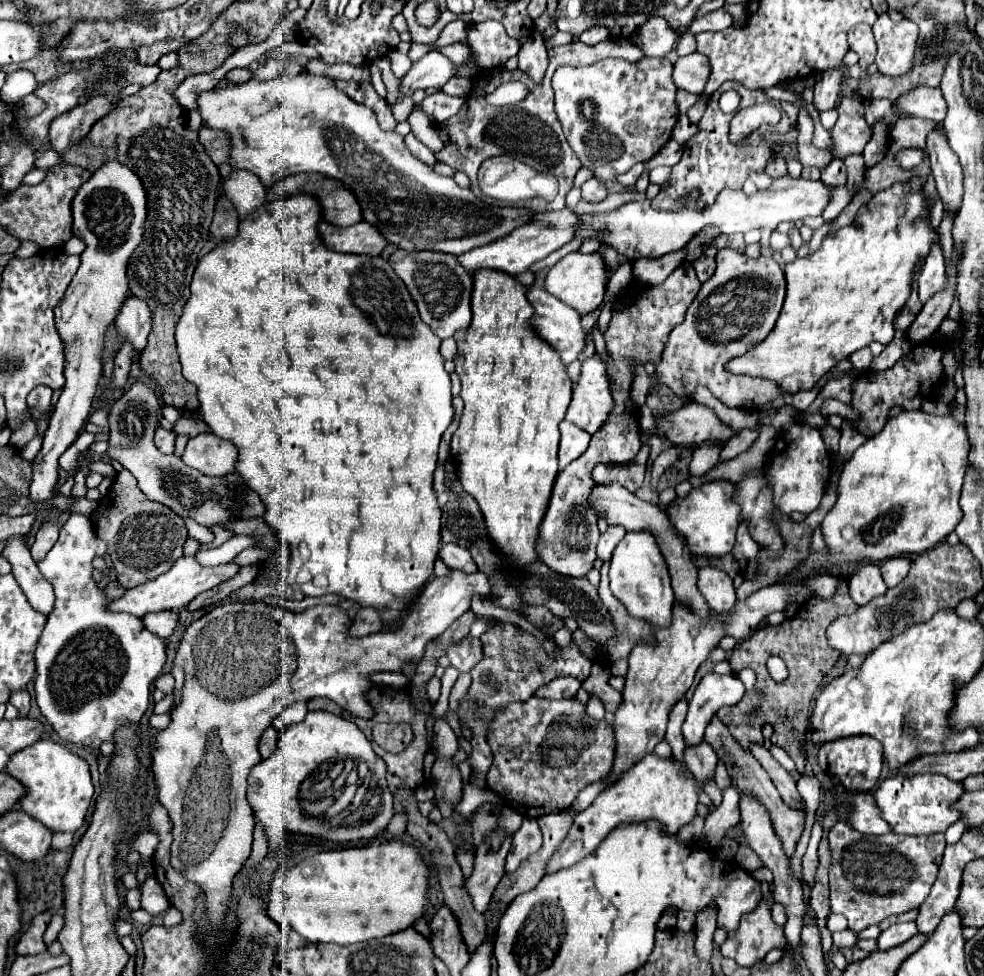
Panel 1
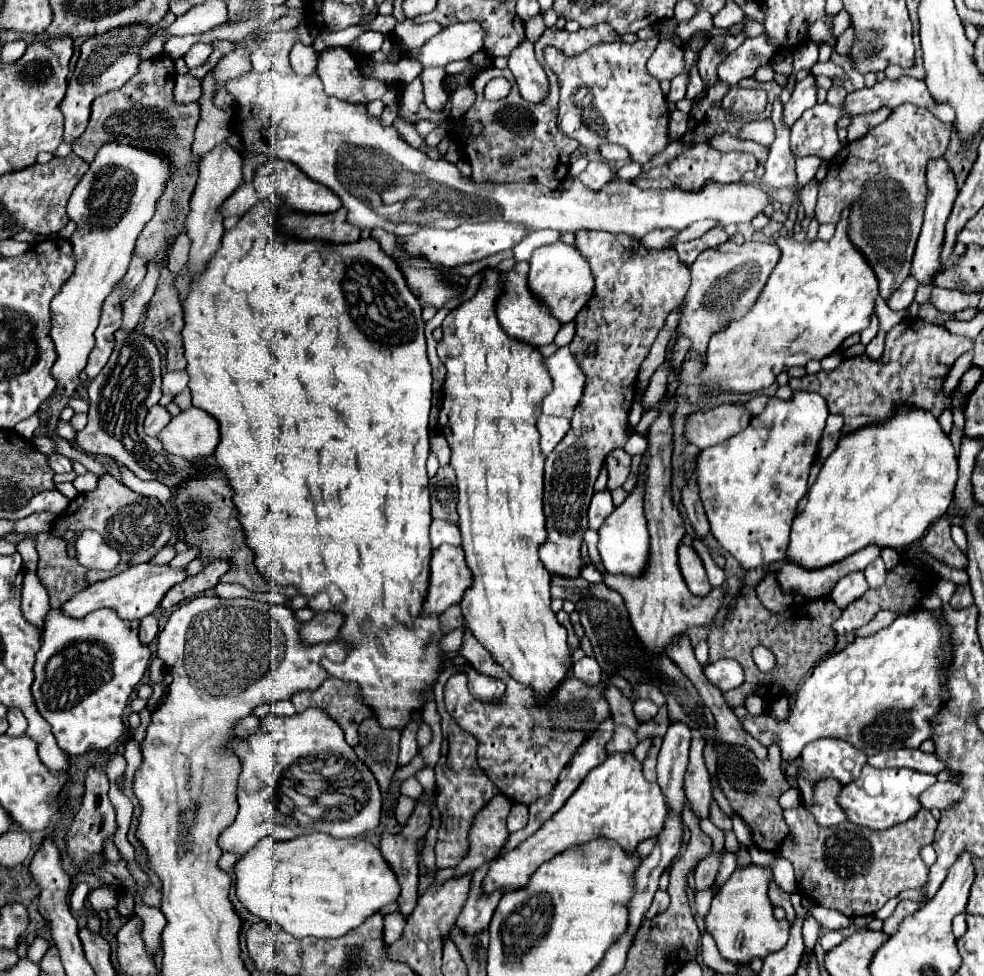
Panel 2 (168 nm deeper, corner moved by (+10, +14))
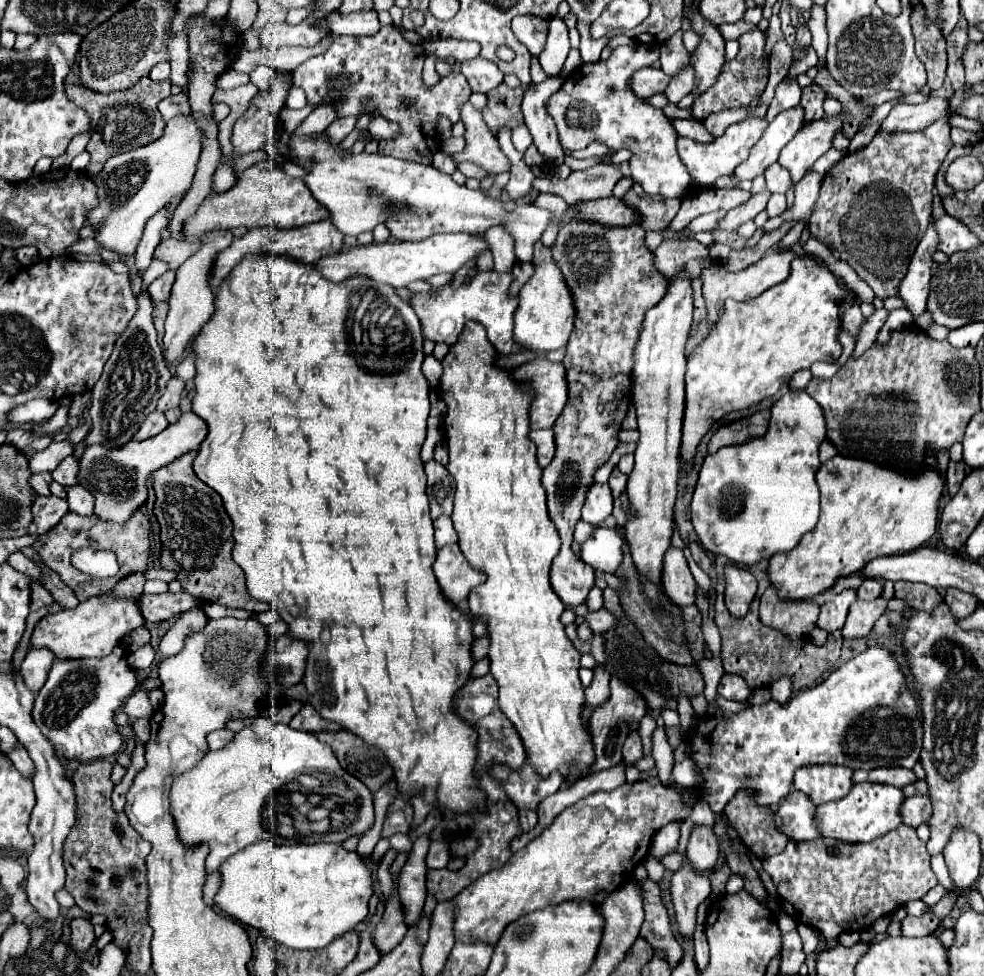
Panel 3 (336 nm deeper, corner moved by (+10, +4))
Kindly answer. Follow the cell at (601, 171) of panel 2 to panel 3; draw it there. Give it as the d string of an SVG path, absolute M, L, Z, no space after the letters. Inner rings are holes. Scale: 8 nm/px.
M594 165L584 171L572 171L568 179L558 177L538 177L532 187L542 193L550 191L564 197L566 203L576 199L600 199L610 197L616 181L622 177L620 169L614 165Z

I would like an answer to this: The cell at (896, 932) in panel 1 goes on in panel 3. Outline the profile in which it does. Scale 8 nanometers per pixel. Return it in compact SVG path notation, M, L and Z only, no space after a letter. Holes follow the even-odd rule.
M924 913L922 917L906 915L904 921L902 921L902 935L906 935L906 937L924 937L924 935L936 933L940 923L942 921L932 913Z

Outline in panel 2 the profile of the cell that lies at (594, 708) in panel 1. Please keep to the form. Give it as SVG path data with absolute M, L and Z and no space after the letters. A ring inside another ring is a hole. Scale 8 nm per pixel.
M584 657L572 667L572 675L586 683L598 683L598 681L602 681L604 673L602 673L602 669L598 669L598 663L594 661L594 657Z

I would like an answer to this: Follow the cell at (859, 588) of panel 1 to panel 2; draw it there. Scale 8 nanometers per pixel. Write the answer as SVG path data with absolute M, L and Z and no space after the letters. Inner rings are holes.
M850 573L846 577L842 577L842 581L836 583L836 587L830 593L830 599L836 603L836 607L846 609L846 605L850 605L852 601L856 601L858 597L862 597L862 593L868 591L864 573Z

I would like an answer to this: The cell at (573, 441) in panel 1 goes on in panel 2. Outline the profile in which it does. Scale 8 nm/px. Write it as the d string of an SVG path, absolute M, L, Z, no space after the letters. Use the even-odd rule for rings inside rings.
M540 415L538 421L536 421L536 427L538 427L540 435L542 435L542 441L540 441L542 453L548 455L562 441L562 437L570 431L570 419Z

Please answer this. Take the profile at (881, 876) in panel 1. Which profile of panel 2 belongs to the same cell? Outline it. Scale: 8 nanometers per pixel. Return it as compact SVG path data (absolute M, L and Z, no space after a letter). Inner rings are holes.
M804 807L784 809L782 815L790 827L792 841L786 839L776 853L794 865L798 893L816 905L836 909L846 917L874 915L900 891L920 889L928 881L928 867L920 857L920 849L932 843L938 825L928 809L884 831L854 827L850 821L822 829L810 821L810 813L806 813Z

